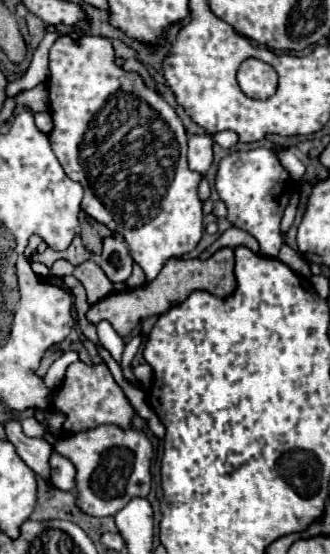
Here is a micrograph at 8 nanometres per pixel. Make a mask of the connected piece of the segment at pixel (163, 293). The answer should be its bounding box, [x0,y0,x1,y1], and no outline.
[87,247,235,337]

